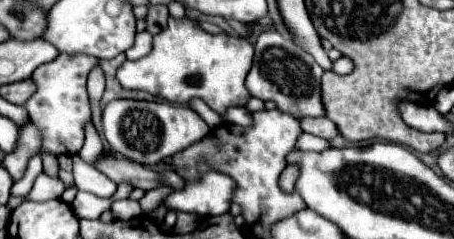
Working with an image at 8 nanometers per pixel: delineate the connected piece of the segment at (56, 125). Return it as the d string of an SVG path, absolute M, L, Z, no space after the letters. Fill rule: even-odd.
M77 53L77 55L59 55L57 59L43 63L37 67L31 75L31 79L37 83L37 93L25 103L25 109L29 111L31 121L41 129L43 133L43 149L49 153L61 153L61 155L75 155L79 153L85 133L83 125L85 121L91 121L91 107L89 107L89 95L87 95L87 75L99 61L91 55Z

